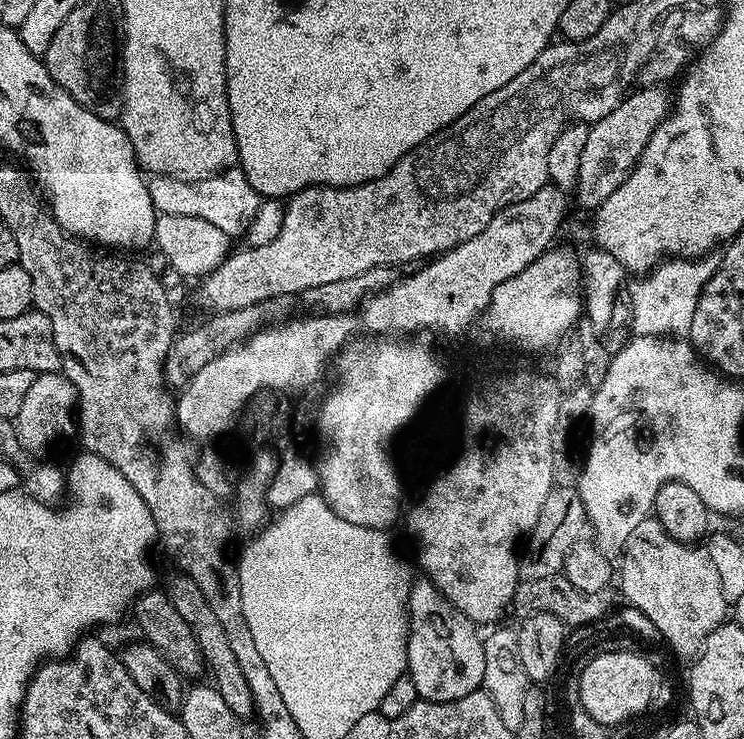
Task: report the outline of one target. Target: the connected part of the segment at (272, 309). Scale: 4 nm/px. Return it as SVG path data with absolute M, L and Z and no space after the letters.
M279 299L258 302L254 306L242 306L242 310L211 315L205 324L200 324L197 328L190 329L189 332L181 331L173 340L170 350L166 354L165 384L172 390L177 390L176 388L182 387L183 384L184 387L191 385L198 370L202 370L202 366L206 366L208 362L214 362L214 358L218 358L227 348L233 348L241 340L259 332L269 322L279 321L281 319L280 311L283 310L284 304L285 301Z

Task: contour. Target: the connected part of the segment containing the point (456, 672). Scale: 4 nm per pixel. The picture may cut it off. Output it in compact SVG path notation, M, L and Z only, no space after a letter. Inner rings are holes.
M420 578L413 583L409 604L407 675L412 677L419 699L430 702L454 702L458 698L466 698L466 694L481 691L486 674L486 654L481 633L476 632L479 632L477 625L467 620L431 580Z

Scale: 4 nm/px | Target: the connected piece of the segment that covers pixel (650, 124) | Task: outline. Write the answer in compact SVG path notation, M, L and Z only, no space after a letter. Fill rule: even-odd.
M660 86L637 87L635 90L629 91L619 106L610 110L610 114L606 114L606 118L602 118L597 124L589 127L586 147L582 150L582 158L576 171L576 183L574 185L574 193L576 192L577 198L589 210L599 208L602 202L606 202L606 198L610 194L614 194L614 190L618 190L618 186L622 186L622 182L632 173L632 167L639 162L642 150L646 150L646 142L650 142L650 134L668 117L670 96L669 93L667 96L664 91L665 89Z

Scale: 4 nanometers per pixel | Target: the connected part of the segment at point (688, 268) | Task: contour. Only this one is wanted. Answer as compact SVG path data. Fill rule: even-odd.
M705 254L699 258L668 258L651 272L641 275L631 285L632 331L637 336L683 337L690 330L694 306L708 280L716 272L717 257Z

